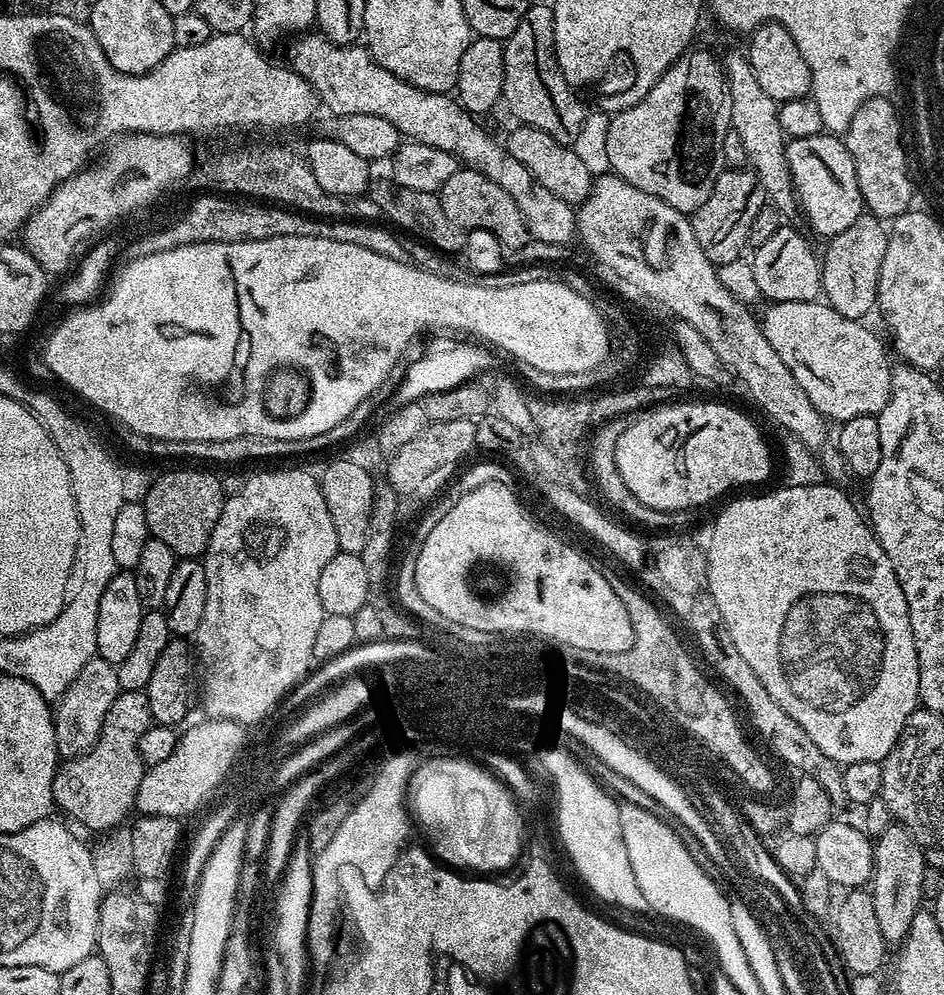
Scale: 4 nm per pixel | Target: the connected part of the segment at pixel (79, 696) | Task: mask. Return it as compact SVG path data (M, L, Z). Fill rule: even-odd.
M93 658L78 670L78 678L70 682L54 708L56 722L56 754L60 758L71 758L86 754L98 742L106 714L122 691L116 673L117 665Z

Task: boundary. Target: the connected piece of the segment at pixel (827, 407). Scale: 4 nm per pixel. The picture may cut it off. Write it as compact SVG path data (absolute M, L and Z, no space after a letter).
M772 302L767 305L762 327L766 334L766 342L774 346L778 358L786 362L786 366L794 374L798 386L806 390L806 398L814 402L821 416L829 421L843 422L859 416L876 416L886 406L892 393L893 361L888 361L889 349L867 328L867 323L842 318L838 310L834 310L827 302Z

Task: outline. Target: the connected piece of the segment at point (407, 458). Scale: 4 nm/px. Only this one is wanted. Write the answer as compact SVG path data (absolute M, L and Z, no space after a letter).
M471 419L460 421L438 421L429 423L427 428L418 434L406 446L391 453L388 464L388 476L386 482L396 491L397 497L406 492L415 492L416 495L424 495L429 491L439 493L439 480L444 475L455 477L461 464L464 463L462 455L476 442L476 424Z

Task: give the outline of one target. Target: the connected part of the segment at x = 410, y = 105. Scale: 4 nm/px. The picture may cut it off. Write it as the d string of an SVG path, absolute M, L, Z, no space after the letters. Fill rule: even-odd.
M312 30L307 34L300 34L288 48L288 60L293 72L298 73L306 82L310 82L312 91L316 93L317 101L321 105L328 107L327 111L334 116L342 114L375 114L378 118L386 118L386 122L391 122L399 130L401 137L409 141L425 143L426 146L438 147L439 150L452 152L461 165L473 168L476 172L486 174L490 182L498 182L510 198L514 198L514 204L518 210L522 210L522 218L528 227L528 235L538 242L554 242L555 244L571 245L571 240L577 239L576 214L577 209L573 205L567 204L558 194L546 190L530 170L514 154L508 152L503 143L500 144L479 124L477 117L468 112L460 105L460 101L451 95L442 92L427 92L386 70L373 58L367 47L356 44L332 44L319 31Z

